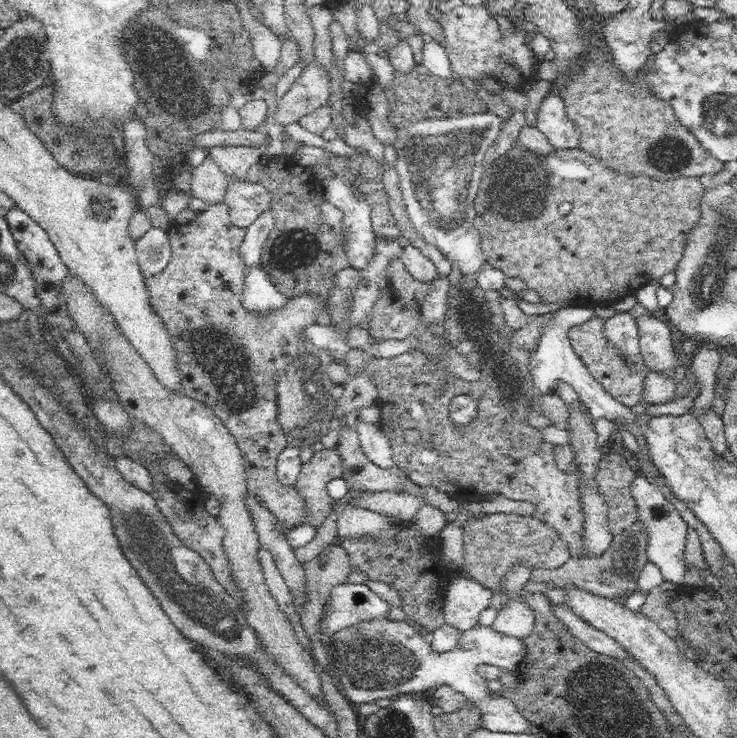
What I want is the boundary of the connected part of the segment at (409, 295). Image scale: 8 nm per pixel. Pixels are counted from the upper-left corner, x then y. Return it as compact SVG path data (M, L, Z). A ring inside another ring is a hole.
M400 256L393 258L387 268L392 288L396 290L400 302L407 304L408 308L421 308L427 296L428 282L417 281L408 273Z

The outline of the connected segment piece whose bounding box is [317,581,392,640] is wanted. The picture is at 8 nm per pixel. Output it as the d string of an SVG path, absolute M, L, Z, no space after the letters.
M349 581L332 586L326 603L329 609L321 615L317 628L325 640L354 623L386 617L392 608L367 585Z

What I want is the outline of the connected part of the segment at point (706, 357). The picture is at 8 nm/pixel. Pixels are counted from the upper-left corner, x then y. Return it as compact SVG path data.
M701 344L697 346L697 350L691 355L691 358L690 370L696 375L700 391L689 412L698 417L712 408L714 386L717 380L715 376L719 372L721 357L716 347L712 347L711 344Z

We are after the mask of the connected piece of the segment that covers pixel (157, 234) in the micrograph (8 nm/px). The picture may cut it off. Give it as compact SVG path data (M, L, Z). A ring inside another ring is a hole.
M149 228L135 241L135 254L145 277L161 273L171 259L171 244L167 231L162 228Z

